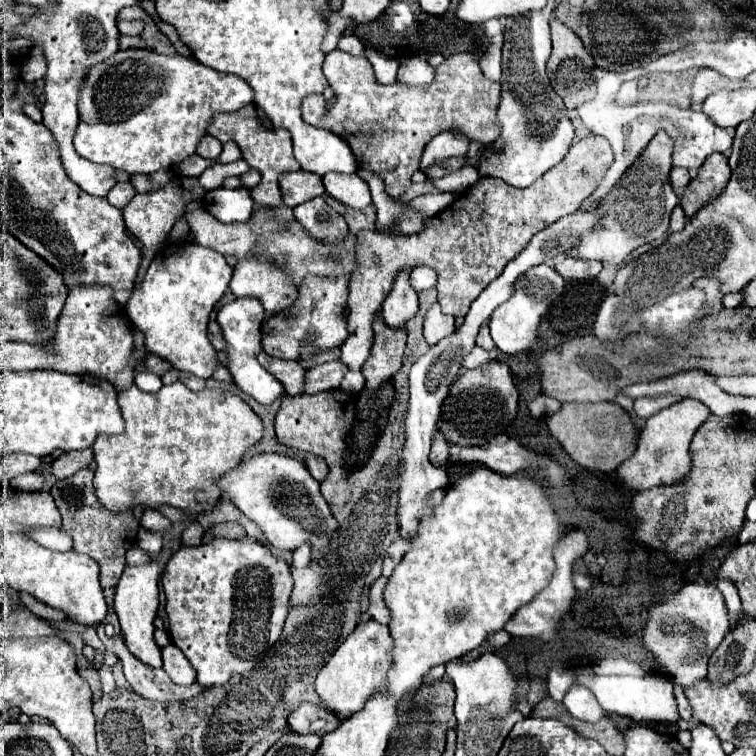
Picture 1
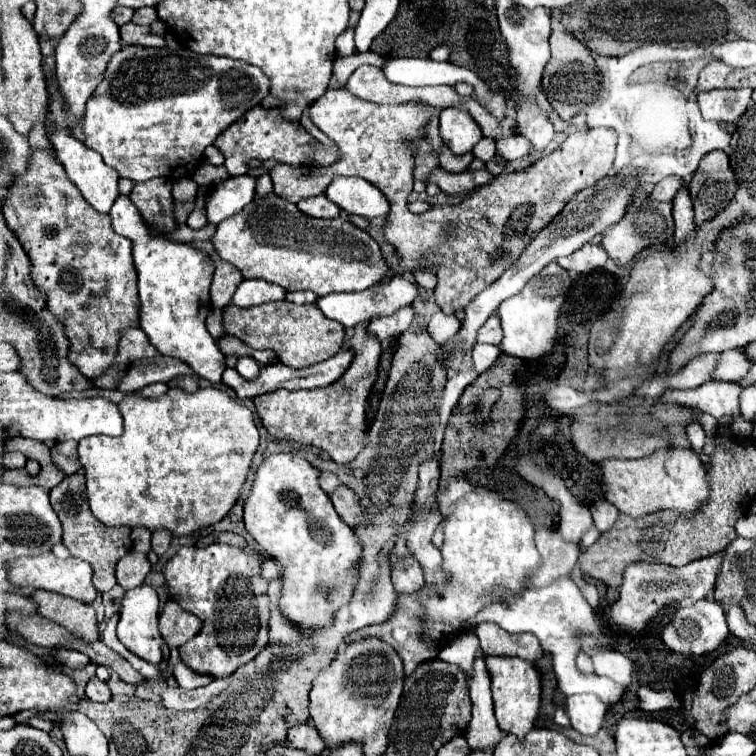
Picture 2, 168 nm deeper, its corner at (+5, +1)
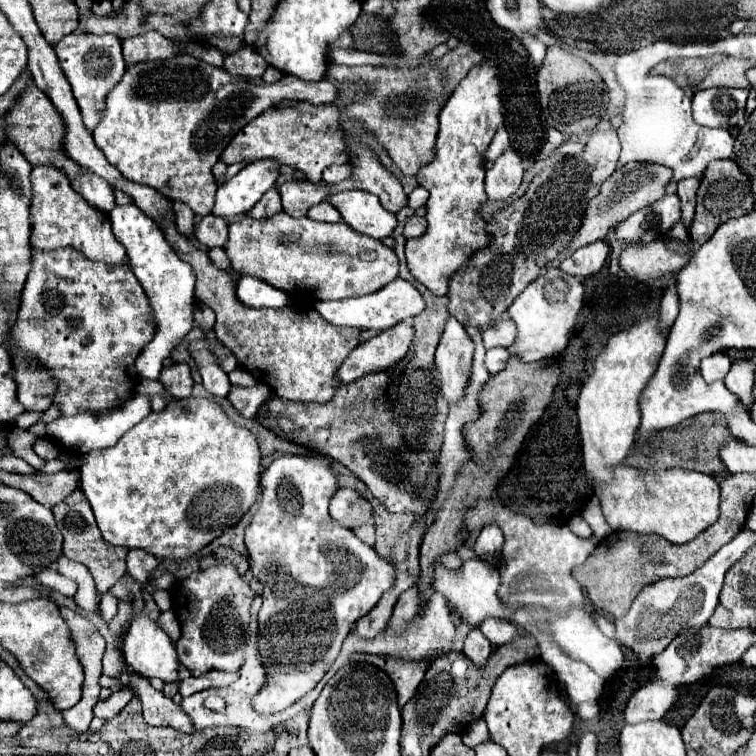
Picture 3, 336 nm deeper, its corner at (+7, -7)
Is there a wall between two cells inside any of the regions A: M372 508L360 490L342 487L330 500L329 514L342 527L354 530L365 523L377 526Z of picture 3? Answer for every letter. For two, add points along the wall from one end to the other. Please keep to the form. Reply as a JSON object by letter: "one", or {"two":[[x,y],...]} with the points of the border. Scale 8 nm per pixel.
{"A":"one"}

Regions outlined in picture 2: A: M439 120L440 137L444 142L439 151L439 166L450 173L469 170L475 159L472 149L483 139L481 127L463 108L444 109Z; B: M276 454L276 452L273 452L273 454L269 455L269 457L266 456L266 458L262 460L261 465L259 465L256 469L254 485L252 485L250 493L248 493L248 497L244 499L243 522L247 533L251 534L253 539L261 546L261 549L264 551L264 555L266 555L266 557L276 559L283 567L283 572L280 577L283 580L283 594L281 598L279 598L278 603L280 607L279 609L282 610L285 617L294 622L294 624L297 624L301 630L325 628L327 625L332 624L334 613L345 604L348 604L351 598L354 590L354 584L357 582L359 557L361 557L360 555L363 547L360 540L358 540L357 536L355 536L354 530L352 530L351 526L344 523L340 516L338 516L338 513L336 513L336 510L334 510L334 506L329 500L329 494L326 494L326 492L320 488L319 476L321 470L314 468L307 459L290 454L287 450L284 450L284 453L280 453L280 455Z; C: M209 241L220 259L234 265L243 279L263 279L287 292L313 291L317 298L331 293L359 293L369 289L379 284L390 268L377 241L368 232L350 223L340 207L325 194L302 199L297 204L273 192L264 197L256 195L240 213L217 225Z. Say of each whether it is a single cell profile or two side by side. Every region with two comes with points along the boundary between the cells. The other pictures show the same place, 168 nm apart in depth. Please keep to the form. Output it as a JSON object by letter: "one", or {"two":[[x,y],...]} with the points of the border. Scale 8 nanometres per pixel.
{"A":{"two":[[444,144],[455,154],[471,152]]},"B":"one","C":{"two":[[297,204],[297,208],[301,212],[315,218],[331,219],[342,215]]}}

